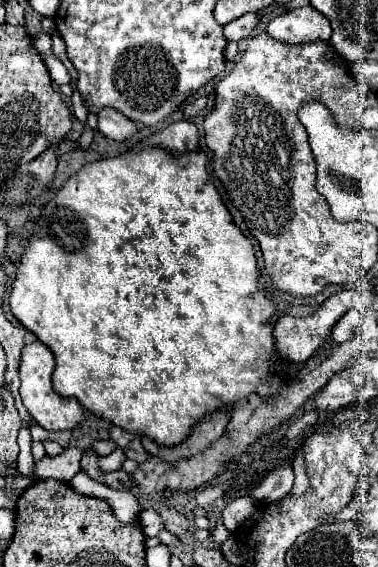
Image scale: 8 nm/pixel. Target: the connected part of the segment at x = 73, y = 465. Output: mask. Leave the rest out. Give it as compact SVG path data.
M67 447L61 455L57 457L43 457L39 463L35 463L35 475L37 479L59 479L69 483L73 475L81 471L79 461L83 457L83 449L79 447Z

